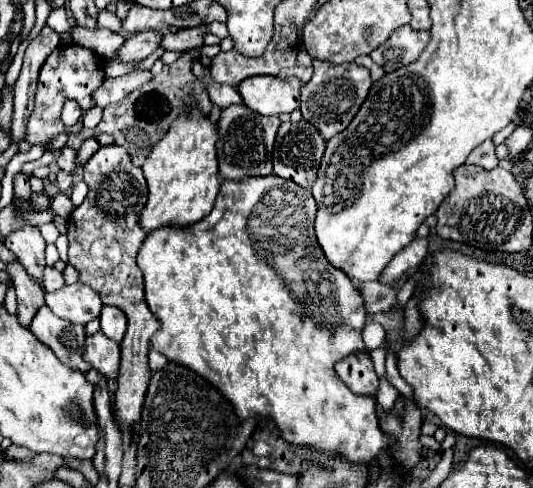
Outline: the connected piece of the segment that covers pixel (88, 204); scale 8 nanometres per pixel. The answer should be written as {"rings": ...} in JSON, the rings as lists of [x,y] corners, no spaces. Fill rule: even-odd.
{"rings":[[[119,145],[101,147],[83,165],[83,181],[89,185],[89,193],[81,207],[69,217],[69,263],[79,271],[81,283],[91,285],[105,305],[121,307],[129,319],[125,339],[121,341],[121,371],[113,393],[113,417],[121,429],[133,437],[135,425],[141,421],[141,407],[151,379],[147,361],[149,339],[161,325],[145,301],[143,273],[135,263],[145,239],[141,225],[137,225],[137,217],[147,201],[147,183],[141,167],[135,167],[131,155]]]}

